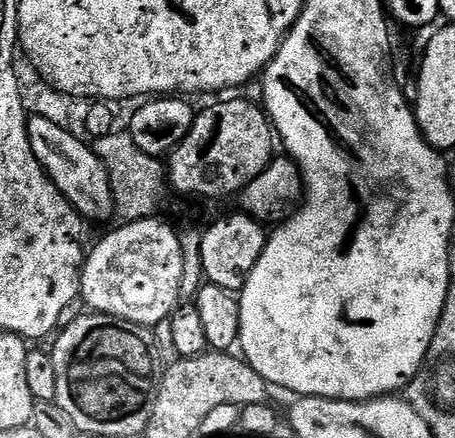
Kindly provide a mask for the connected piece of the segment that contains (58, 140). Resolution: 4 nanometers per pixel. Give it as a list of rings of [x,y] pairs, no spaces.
[[[30,114],[26,127],[31,149],[40,161],[41,168],[49,174],[50,181],[59,189],[59,193],[63,193],[63,197],[67,197],[69,204],[80,213],[82,220],[112,216],[114,207],[111,181],[94,148],[84,138],[81,140],[79,136],[72,135],[68,126],[58,120],[48,119],[46,115]]]

